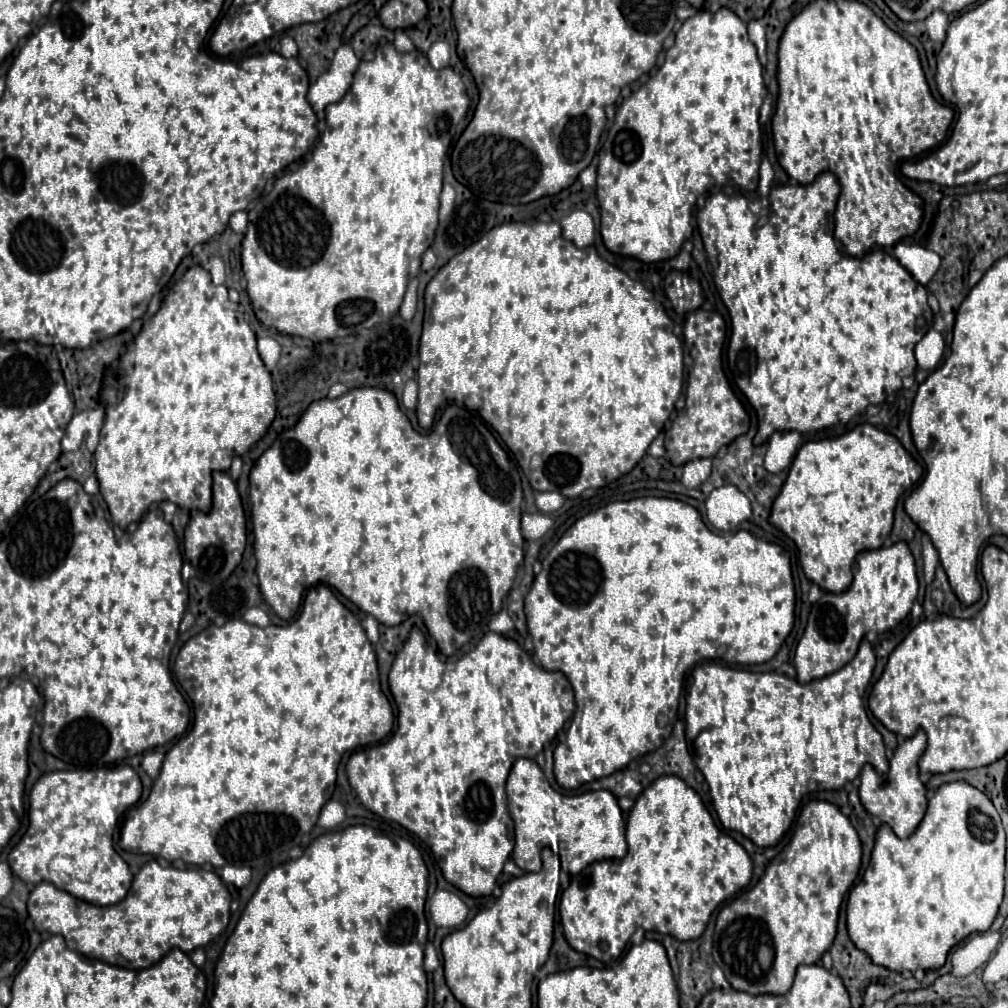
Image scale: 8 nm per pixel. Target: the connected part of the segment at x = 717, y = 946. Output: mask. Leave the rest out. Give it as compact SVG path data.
M810 800L802 810L800 810L800 816L796 820L796 826L794 826L794 834L790 838L790 842L784 846L784 850L780 852L782 856L774 858L766 870L764 870L764 876L758 880L758 884L746 892L742 892L738 898L734 898L732 902L724 904L722 910L718 912L718 918L716 918L716 928L714 928L714 962L724 970L724 976L726 980L732 984L732 988L740 990L740 992L748 992L748 994L786 994L794 982L794 972L796 972L796 966L798 964L814 964L818 962L818 958L830 948L834 936L836 936L836 920L838 920L838 910L840 910L840 904L842 904L842 898L844 894L850 890L850 886L854 884L856 876L858 876L858 868L860 868L860 856L862 856L862 848L860 848L860 838L858 838L858 832L854 830L854 826L850 824L850 820L830 802L826 800Z

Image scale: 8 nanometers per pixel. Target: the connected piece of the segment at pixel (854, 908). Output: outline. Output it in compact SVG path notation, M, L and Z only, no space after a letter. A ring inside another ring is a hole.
M948 782L948 784L942 784L934 792L934 796L928 800L928 810L926 810L924 820L918 824L918 828L906 840L898 838L888 824L882 824L878 828L870 864L868 864L862 880L850 890L848 902L846 902L848 934L850 934L852 942L860 950L864 950L872 958L872 962L876 962L880 966L886 966L890 970L896 970L896 972L904 972L904 970L914 972L918 968L922 968L922 970L930 970L930 968L936 970L936 968L940 968L946 962L946 956L948 956L952 946L956 946L960 940L964 940L972 932L988 930L990 924L994 922L994 918L998 914L998 906L1002 902L1002 894L1004 894L1004 842L1006 842L1006 836L1004 836L1004 828L1002 828L1000 816L998 816L994 804L990 802L990 798L982 790L976 790L968 782Z

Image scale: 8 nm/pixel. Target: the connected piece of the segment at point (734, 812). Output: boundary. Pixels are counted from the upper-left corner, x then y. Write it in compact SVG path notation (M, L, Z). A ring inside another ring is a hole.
M864 638L856 656L846 666L828 674L828 678L818 678L818 680L812 680L808 684L798 684L794 678L788 678L786 674L778 674L778 672L748 672L748 670L736 670L736 668L720 666L714 662L698 664L692 670L692 686L690 686L688 696L686 696L686 738L688 738L688 744L692 744L692 748L694 748L692 754L694 754L694 762L696 762L698 770L706 776L716 814L718 814L724 828L742 832L756 846L774 846L788 832L788 828L796 816L796 810L808 792L816 792L816 790L824 790L824 788L830 788L830 790L842 788L846 782L854 780L860 774L864 764L872 764L880 774L888 772L888 760L886 760L882 736L872 726L872 722L868 720L868 714L864 708L864 692L870 685L872 670L874 670L875 665L875 650L872 644Z

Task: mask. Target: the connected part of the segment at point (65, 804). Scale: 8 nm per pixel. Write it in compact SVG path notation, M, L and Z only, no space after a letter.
M128 764L94 770L58 770L42 774L28 796L28 830L20 842L10 850L8 864L12 872L26 884L52 882L56 888L70 892L72 896L96 904L118 904L132 884L128 864L113 848L113 833L124 814L140 800L142 784L138 774Z

